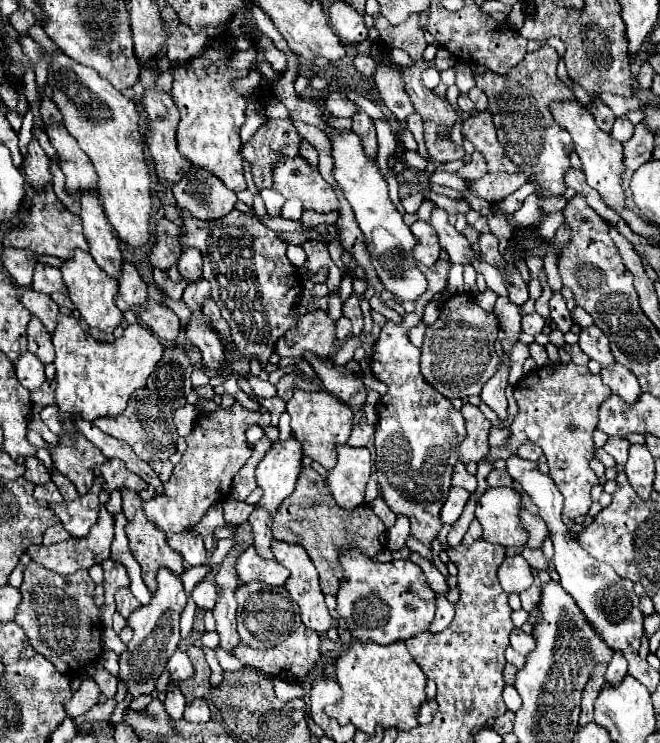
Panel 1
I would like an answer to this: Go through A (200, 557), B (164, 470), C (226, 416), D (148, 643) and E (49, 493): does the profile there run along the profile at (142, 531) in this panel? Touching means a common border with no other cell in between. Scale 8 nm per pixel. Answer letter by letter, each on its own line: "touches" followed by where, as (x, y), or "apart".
A: touches (175, 550)
B: apart
C: touches (151, 521)
D: touches (158, 572)
E: apart

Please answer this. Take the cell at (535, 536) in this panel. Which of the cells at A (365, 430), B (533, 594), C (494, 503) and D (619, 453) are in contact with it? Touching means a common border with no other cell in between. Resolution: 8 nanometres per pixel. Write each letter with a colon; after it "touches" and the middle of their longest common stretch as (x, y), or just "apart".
A: apart
B: apart
C: touches (522, 524)
D: apart

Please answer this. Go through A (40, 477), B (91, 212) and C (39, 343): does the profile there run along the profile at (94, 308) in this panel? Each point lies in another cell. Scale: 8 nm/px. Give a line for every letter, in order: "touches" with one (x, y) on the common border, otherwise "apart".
A: apart
B: touches (99, 266)
C: apart

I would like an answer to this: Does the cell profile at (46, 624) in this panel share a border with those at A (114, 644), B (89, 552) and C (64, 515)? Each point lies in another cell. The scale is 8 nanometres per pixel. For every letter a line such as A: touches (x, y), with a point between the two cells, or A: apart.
A: touches (102, 638)
B: touches (55, 572)
C: apart

